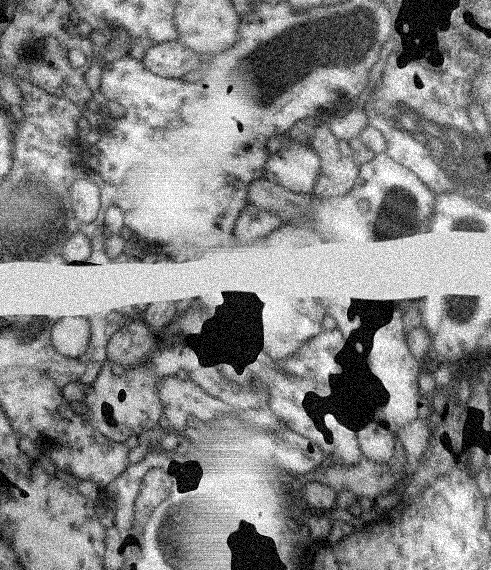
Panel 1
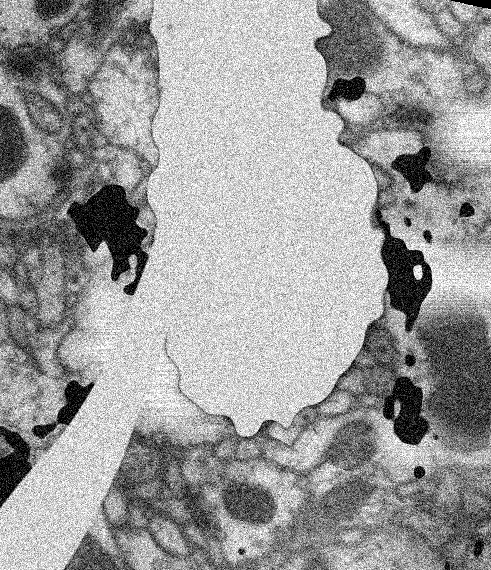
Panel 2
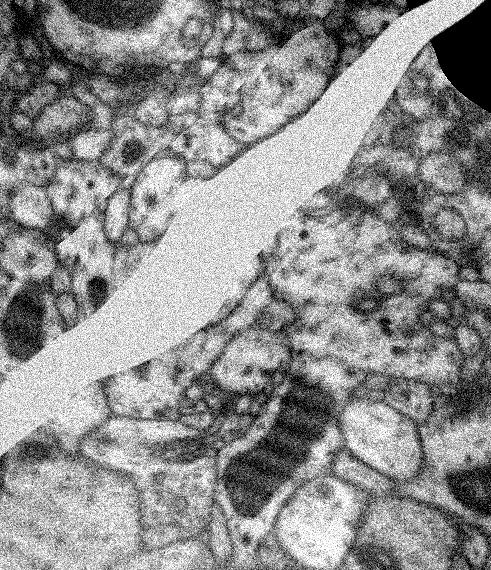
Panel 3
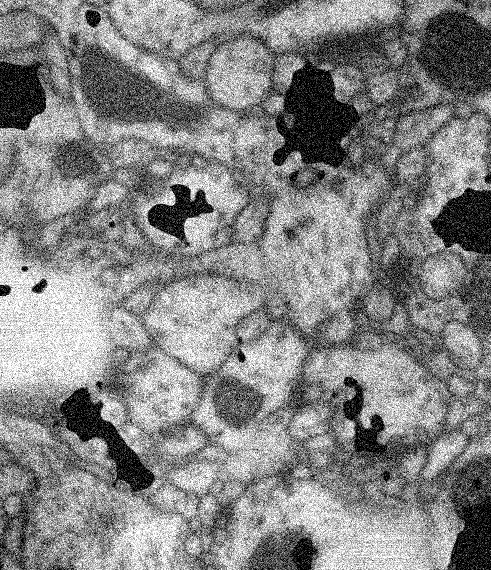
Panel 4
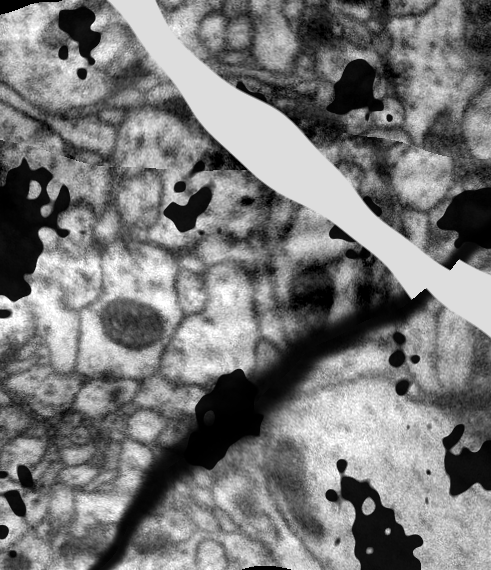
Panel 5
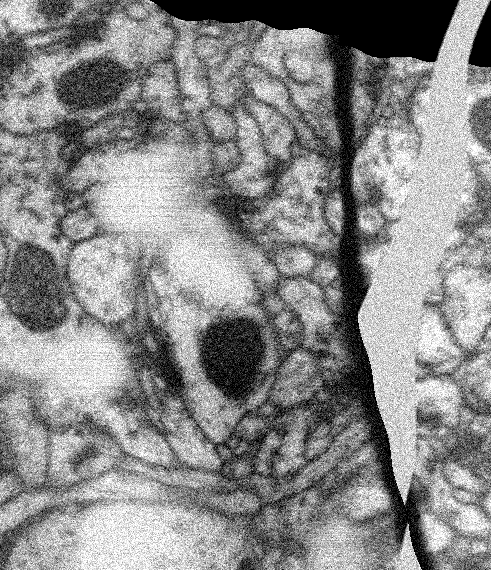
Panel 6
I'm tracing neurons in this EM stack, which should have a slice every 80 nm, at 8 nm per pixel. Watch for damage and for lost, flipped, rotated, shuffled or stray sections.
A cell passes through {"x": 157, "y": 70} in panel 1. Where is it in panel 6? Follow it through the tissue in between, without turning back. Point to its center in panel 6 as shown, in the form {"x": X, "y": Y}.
{"x": 79, "y": 224}

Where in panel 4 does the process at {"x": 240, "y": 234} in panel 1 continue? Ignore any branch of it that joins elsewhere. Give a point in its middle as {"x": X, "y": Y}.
{"x": 90, "y": 275}

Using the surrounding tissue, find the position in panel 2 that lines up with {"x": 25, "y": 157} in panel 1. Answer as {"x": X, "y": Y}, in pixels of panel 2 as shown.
{"x": 418, "y": 65}

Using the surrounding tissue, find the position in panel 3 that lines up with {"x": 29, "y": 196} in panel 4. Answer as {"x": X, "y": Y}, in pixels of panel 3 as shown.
{"x": 133, "y": 443}

